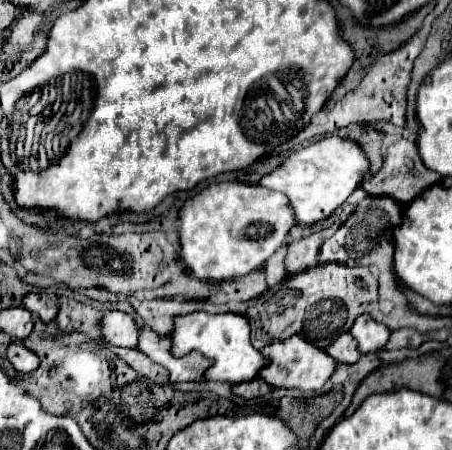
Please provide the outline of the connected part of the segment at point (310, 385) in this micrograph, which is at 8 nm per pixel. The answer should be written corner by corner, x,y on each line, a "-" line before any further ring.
298,334
290,336
288,340
282,340
282,342
272,342
272,344
264,346
260,352
270,360
270,364
264,366
264,370
260,370
258,378
264,380
266,384
270,384
272,388
298,388
302,392
322,390
322,386
334,374
334,368
336,368
336,362
324,350
306,342

